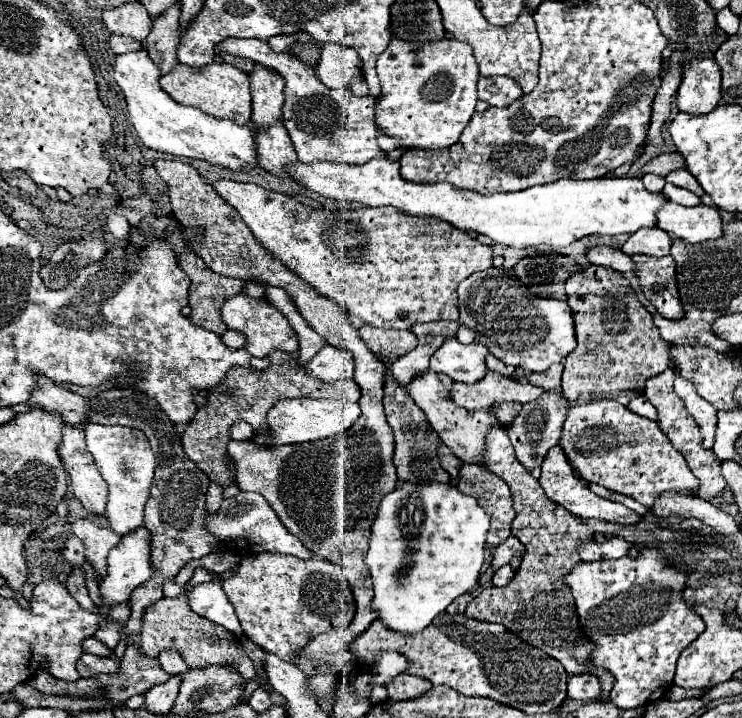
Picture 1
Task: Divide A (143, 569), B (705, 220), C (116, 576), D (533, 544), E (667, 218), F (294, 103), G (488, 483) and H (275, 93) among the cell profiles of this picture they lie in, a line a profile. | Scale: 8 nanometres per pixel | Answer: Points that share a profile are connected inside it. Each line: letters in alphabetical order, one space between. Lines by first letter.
A C
B E
D
F
G
H

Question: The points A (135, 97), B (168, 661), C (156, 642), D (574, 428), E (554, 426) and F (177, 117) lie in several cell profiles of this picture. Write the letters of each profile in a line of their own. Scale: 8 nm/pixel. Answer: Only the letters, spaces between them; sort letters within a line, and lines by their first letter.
A F
B
C
D
E

